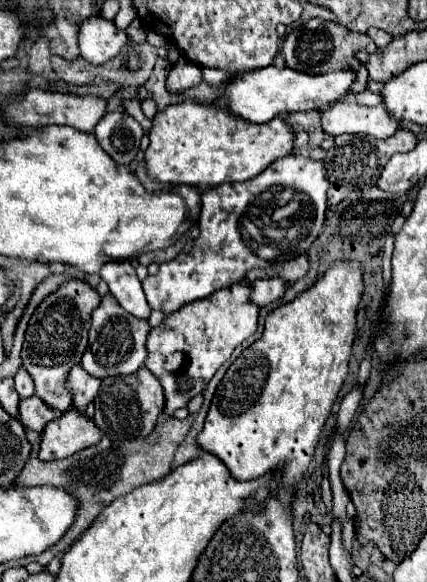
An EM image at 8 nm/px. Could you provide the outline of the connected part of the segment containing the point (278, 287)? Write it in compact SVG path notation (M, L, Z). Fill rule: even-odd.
M268 278L268 280L254 280L252 282L252 304L266 306L278 298L284 296L288 284L284 284L282 278Z

